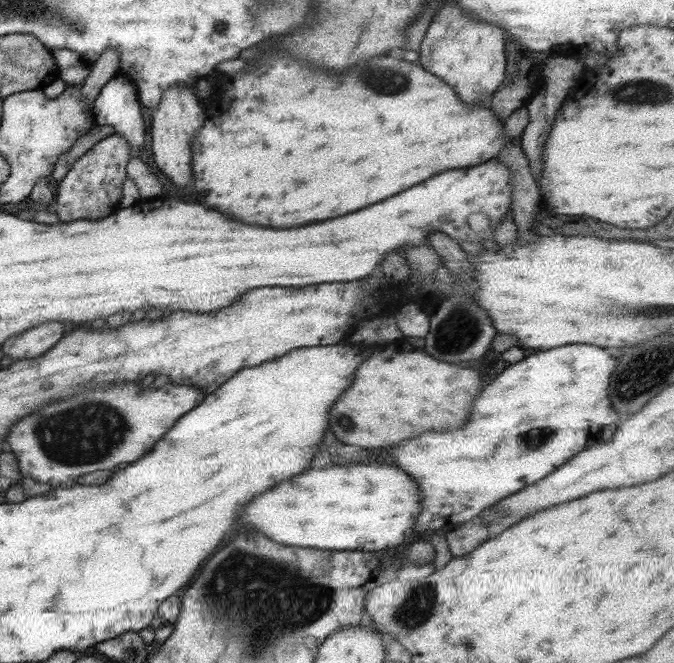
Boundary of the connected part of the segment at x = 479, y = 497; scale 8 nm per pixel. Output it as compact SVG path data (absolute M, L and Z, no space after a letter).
M569 344L569 346L563 346L563 348L553 348L553 350L537 352L535 356L527 356L525 360L521 360L521 362L511 364L509 368L505 368L491 384L487 384L481 390L481 394L473 402L469 420L467 420L467 424L463 428L453 430L453 432L435 432L435 434L429 432L429 434L421 434L417 438L411 438L411 440L399 442L395 446L389 446L387 450L381 450L379 458L375 458L375 462L385 462L385 464L391 464L391 466L399 466L403 472L407 472L419 484L419 490L421 490L421 496L423 496L423 500L421 500L423 510L421 510L419 518L415 518L415 521L413 521L414 531L436 530L437 528L443 528L446 524L459 525L460 523L475 521L483 510L492 507L502 498L515 494L515 492L525 487L526 484L533 484L537 480L543 480L547 474L551 474L554 469L561 466L561 464L565 464L570 457L597 443L602 426L619 423L618 418L620 414L614 411L611 403L607 400L609 376L615 370L615 364L617 362L603 348L595 348L595 346L589 346L589 344Z

